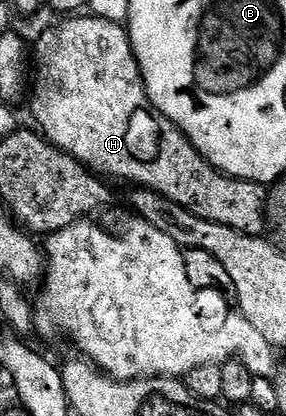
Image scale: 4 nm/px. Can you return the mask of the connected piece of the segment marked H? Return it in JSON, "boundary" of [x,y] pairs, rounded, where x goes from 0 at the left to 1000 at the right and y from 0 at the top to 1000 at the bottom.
{"boundary":[[[248,38],[231,48],[210,50],[220,53],[210,63],[192,63],[182,72],[157,75],[126,96],[122,120],[115,111],[115,204],[101,216],[101,248],[108,245],[108,274],[122,281],[126,298],[119,296],[119,300],[129,305],[133,320],[147,322],[168,341],[178,341],[196,358],[220,361],[231,370],[252,370],[287,399],[304,401],[318,411],[322,421],[357,421],[374,433],[406,428],[416,438],[462,438],[455,442],[462,450],[549,462],[605,490],[633,490],[633,500],[675,510],[675,519],[703,519],[745,538],[787,538],[801,548],[815,548],[832,563],[916,565],[934,548],[937,450],[902,438],[860,438],[839,428],[797,428],[773,411],[748,409],[696,373],[689,356],[675,356],[668,339],[531,250],[528,233],[517,231],[514,214],[500,207],[500,180],[486,175],[486,147],[472,142],[472,120],[458,111],[458,87],[444,79],[441,70],[420,55],[385,53],[381,48],[329,38],[301,38],[304,43],[276,41],[290,38]]]}

